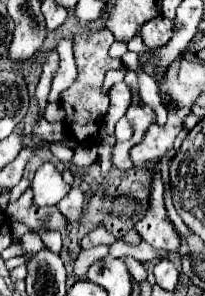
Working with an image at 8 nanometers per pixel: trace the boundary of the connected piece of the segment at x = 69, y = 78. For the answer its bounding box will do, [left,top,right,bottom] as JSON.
[50,38,78,102]

